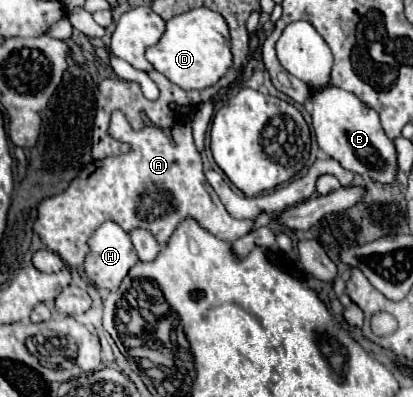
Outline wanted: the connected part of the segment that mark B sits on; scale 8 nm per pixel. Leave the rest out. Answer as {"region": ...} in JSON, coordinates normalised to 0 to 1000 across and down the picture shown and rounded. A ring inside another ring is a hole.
{"region":[[[707,55],[683,81],[668,111],[673,151],[683,166],[731,207],[751,217],[751,287],[755,322],[770,353],[770,368],[809,403],[818,403],[833,423],[857,438],[877,438],[920,463],[949,463],[959,453],[959,378],[949,353],[930,338],[920,317],[920,297],[910,277],[872,257],[857,237],[799,217],[799,176],[804,176],[804,131],[775,86],[760,76],[751,55]]]}

